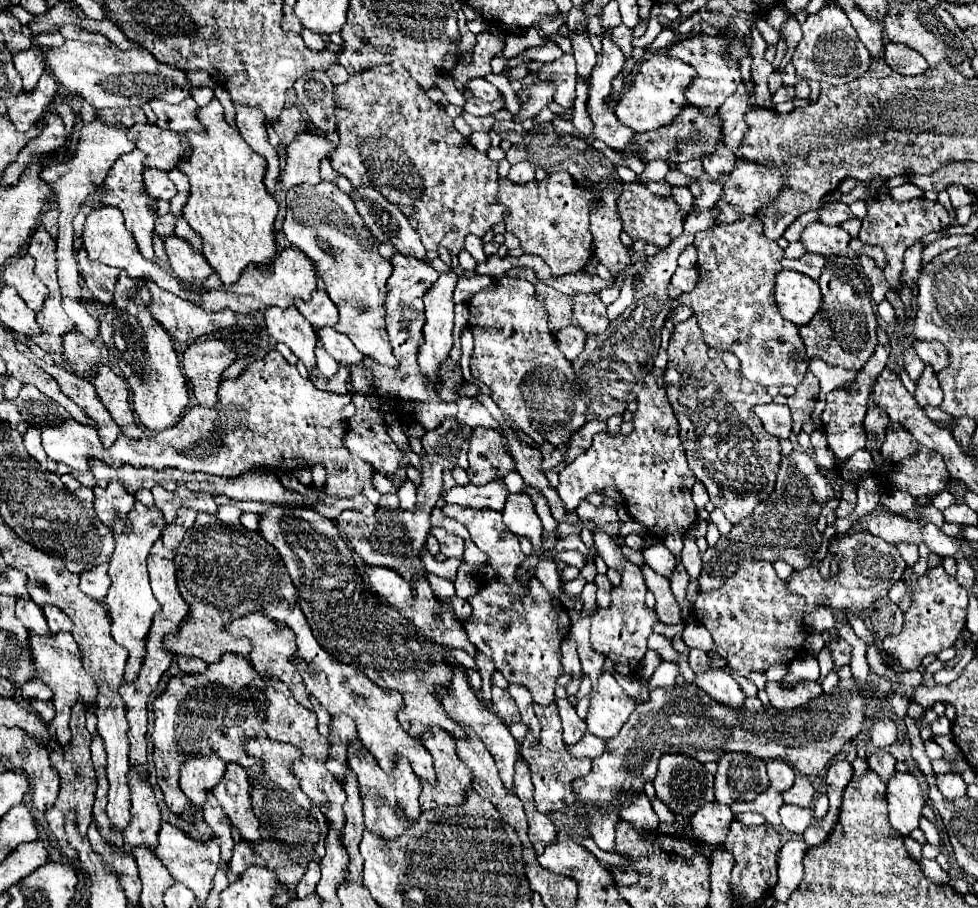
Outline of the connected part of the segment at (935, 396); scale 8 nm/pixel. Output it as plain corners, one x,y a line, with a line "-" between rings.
930,366
924,368
922,376
918,378
916,382
916,394
914,398
918,400
918,404
922,408
928,408
928,406
940,406
942,404
942,388
934,376
934,370

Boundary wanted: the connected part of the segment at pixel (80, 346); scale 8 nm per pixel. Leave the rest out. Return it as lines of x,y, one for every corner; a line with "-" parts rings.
70,332
64,336
66,360
72,364
76,376
86,378
88,372
96,372
100,364
108,364
108,348
100,340
90,342
80,332

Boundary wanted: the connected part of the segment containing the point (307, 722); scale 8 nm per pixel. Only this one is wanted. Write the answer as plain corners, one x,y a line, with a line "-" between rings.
270,678
266,680
266,690
264,690
266,698
268,698
268,708
266,708
266,722
264,722
264,730
268,732
268,738
272,740
280,740
280,742
288,742
294,744
302,750
304,758
298,760
292,766
292,772
296,774
296,778
300,780
300,788
304,794
308,794
312,798
312,802
324,812
330,828
334,828
338,832
338,836
342,836
342,828
344,828
344,812
342,806
346,802
346,794
342,784
326,770
326,760
330,758
330,742
318,732
316,728
316,714
312,710
306,710
304,706
300,706
290,688
286,688
286,684

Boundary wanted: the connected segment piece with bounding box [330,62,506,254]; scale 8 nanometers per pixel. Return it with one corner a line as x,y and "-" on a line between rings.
392,62
350,76
346,84
334,88
334,102
340,144
330,156
332,168
358,188
378,188
386,200
404,212
426,250
438,250
444,246
448,252
458,254
464,250
464,238
468,234
482,238
486,230
506,220
506,208
502,208
496,198
498,162
490,160
486,152
476,150
470,140
454,128
452,118
444,112
444,108
426,96
402,64

